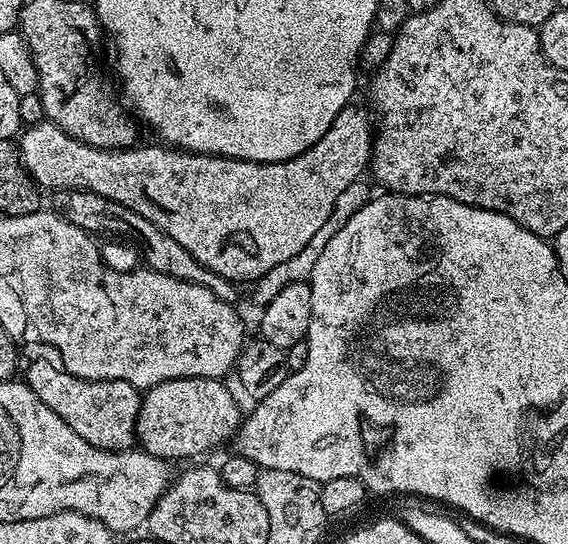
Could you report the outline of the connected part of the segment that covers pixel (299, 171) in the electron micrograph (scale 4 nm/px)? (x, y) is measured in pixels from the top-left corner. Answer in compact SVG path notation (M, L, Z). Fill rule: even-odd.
M348 105L345 109L341 109L341 113L337 113L333 125L325 133L325 137L321 137L321 141L317 141L312 147L305 149L305 153L292 159L286 159L283 163L251 163L248 159L230 159L224 155L202 155L196 151L180 151L170 145L158 145L159 147L136 145L126 149L94 147L69 137L56 123L50 121L30 124L18 136L17 142L21 161L40 188L52 187L55 191L64 190L63 192L68 189L71 191L92 191L101 197L109 197L109 201L117 201L117 205L125 205L125 209L133 209L133 213L141 213L141 217L145 217L145 221L153 221L153 225L157 225L157 229L169 233L169 237L173 237L173 241L177 241L177 245L184 247L205 269L230 279L236 285L242 285L242 283L248 282L247 284L250 284L261 278L265 273L269 273L269 269L281 265L281 261L289 261L289 257L297 257L297 253L301 253L301 249L305 249L305 245L309 245L309 241L313 241L313 236L320 231L321 225L325 225L325 221L329 221L329 217L337 205L337 197L341 197L341 193L345 189L349 189L349 185L360 182L362 175L359 174L368 170L373 142L373 119L366 110L363 112L361 108L355 106Z

